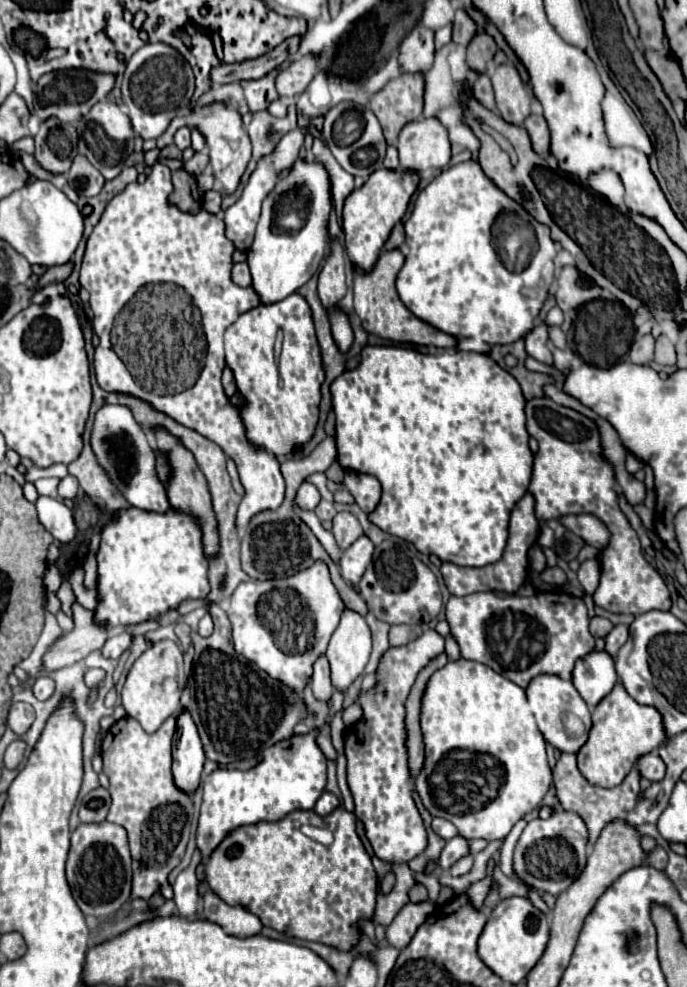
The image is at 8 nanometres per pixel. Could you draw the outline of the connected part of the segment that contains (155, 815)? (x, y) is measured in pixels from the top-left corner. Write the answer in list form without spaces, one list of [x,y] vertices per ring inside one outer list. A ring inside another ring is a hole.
[[[125,716],[119,722],[115,722],[109,732],[103,738],[103,772],[109,778],[109,794],[111,794],[111,810],[107,814],[109,822],[121,824],[129,834],[129,846],[133,856],[133,894],[135,898],[149,900],[161,884],[167,882],[167,874],[181,862],[187,842],[189,842],[189,830],[191,830],[191,818],[193,818],[193,800],[183,790],[177,790],[171,774],[171,740],[175,734],[175,716],[167,718],[161,728],[153,734],[147,734],[141,724]]]

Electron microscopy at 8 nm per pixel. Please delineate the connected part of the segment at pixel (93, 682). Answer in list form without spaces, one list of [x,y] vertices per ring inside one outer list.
[[[91,668],[91,670],[87,670],[87,674],[85,674],[85,684],[87,684],[89,688],[95,688],[95,686],[99,686],[99,684],[103,682],[103,678],[105,678],[105,670],[101,670],[101,668]]]

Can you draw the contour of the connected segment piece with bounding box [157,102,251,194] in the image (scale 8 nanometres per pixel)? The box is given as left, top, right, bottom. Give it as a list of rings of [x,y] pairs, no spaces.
[[[211,102],[203,108],[195,108],[191,110],[189,114],[181,116],[181,118],[173,118],[173,122],[169,124],[167,132],[163,136],[159,136],[157,140],[157,148],[165,148],[171,144],[173,140],[173,134],[181,128],[181,126],[187,126],[187,128],[197,128],[203,138],[205,138],[205,144],[209,148],[209,164],[213,168],[213,174],[215,178],[225,186],[225,192],[231,194],[237,190],[239,186],[239,180],[247,168],[247,162],[251,160],[251,140],[249,140],[249,134],[243,130],[243,122],[241,122],[241,114],[237,112],[237,108],[233,108],[231,104],[225,104],[225,102]]]

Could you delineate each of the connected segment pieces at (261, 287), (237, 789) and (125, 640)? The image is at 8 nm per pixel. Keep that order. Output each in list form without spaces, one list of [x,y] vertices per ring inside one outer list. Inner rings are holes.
[[[297,160],[293,164],[293,170],[287,178],[279,180],[271,196],[263,204],[263,212],[257,224],[253,246],[247,252],[247,264],[251,270],[251,286],[257,292],[261,304],[273,304],[289,294],[293,294],[297,288],[301,288],[317,270],[327,250],[327,222],[329,222],[329,210],[331,210],[331,190],[329,190],[329,174],[327,170],[317,162],[303,162]],[[305,188],[309,192],[309,216],[305,218],[305,224],[297,232],[275,232],[273,228],[273,204],[277,198],[289,192],[297,192]]]
[[[309,732],[305,736],[291,736],[289,740],[277,742],[263,752],[263,762],[247,772],[215,770],[205,778],[197,828],[197,846],[201,848],[203,858],[207,858],[227,832],[237,826],[261,820],[275,822],[293,810],[311,810],[315,806],[327,782],[327,758],[315,744],[315,736],[317,732]]]
[[[123,630],[119,634],[109,636],[101,652],[103,652],[105,658],[119,658],[131,646],[131,640],[133,640],[133,636],[127,630]]]

